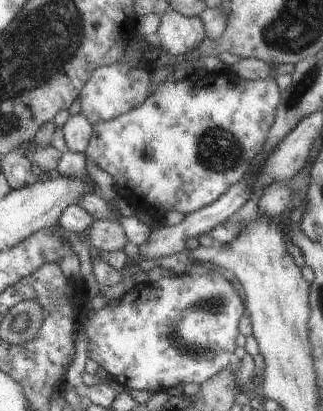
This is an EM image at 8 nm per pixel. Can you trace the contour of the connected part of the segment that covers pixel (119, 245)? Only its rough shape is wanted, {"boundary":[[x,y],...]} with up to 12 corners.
{"boundary":[[94,221],[86,229],[90,247],[118,251],[128,243],[120,223]]}

